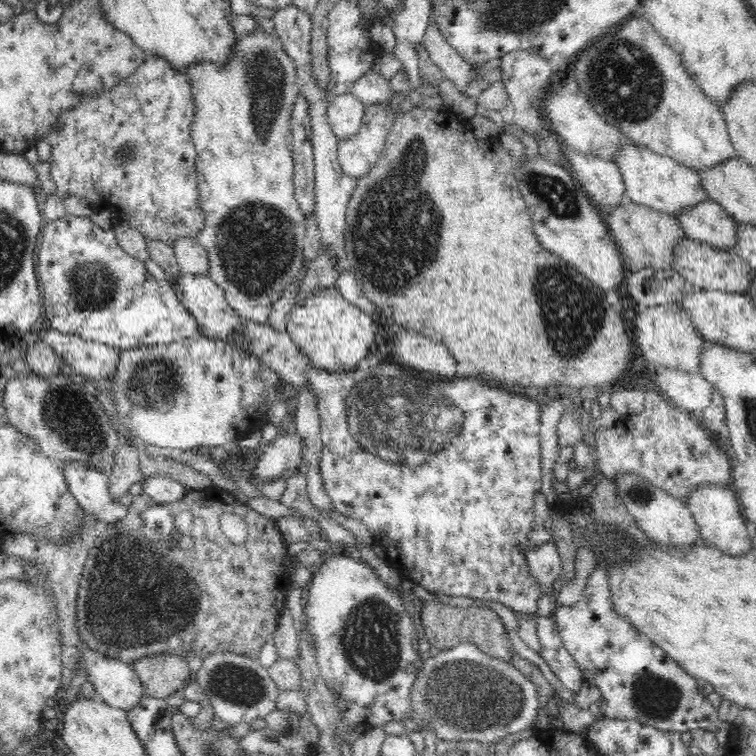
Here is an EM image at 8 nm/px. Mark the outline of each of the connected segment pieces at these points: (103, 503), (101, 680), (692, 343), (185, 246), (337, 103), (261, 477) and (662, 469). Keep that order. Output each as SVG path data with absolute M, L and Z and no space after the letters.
M70 461L67 465L62 464L62 467L70 493L85 512L90 512L99 522L105 522L106 524L116 524L128 516L128 507L110 497L109 478L102 471L76 461Z
M83 641L78 648L77 670L86 672L87 680L95 686L100 700L114 708L130 711L140 697L146 695L132 664L100 655L87 648Z
M678 302L676 308L666 304L660 306L652 306L646 310L635 310L636 324L650 324L652 330L650 332L634 332L636 336L635 347L640 348L643 358L650 360L651 365L658 367L680 369L686 372L699 372L699 356L703 349L705 338L696 330L692 319Z
M182 237L174 241L175 257L182 273L206 275L209 272L208 251L194 238Z
M351 93L335 96L327 108L327 119L337 139L348 140L362 128L366 105Z
M288 435L265 444L252 475L258 482L272 481L294 473L302 464L305 461L301 436Z
M648 389L640 414L621 415L614 424L601 426L595 432L597 470L610 478L616 473L634 473L687 506L688 496L698 484L732 488L730 458L710 441L710 433L702 424L700 413L676 408L660 391Z

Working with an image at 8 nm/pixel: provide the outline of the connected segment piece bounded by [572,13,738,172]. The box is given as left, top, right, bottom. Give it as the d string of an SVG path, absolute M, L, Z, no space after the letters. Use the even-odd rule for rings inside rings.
M639 13L624 20L616 32L608 32L588 44L573 57L572 65L578 89L594 110L640 148L650 148L655 154L673 158L697 172L712 168L723 160L738 157L730 143L727 124L719 105L702 92L685 70L678 52Z

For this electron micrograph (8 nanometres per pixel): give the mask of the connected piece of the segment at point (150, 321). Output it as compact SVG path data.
M66 216L48 222L41 228L35 264L37 278L42 287L45 317L52 329L62 334L81 336L115 349L137 346L164 346L177 340L197 338L198 321L179 301L170 280L158 281L145 267L145 263L130 256L116 240L112 228L103 229L94 224L90 216Z

